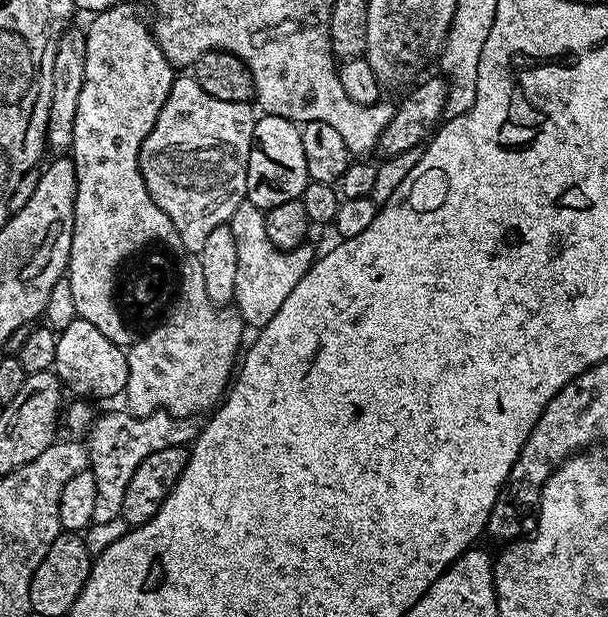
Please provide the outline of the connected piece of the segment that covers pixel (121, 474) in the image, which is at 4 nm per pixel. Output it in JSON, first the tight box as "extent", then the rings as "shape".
{"extent":[88,410,200,524],"shape":[[[128,410],[121,411],[106,412],[103,416],[101,413],[88,429],[88,470],[96,478],[96,507],[92,513],[95,524],[121,517],[124,490],[128,490],[128,481],[136,474],[136,466],[140,466],[148,454],[156,454],[156,450],[168,446],[189,446],[200,431],[199,421],[193,416],[170,416],[163,411],[151,416],[134,416]]]}

